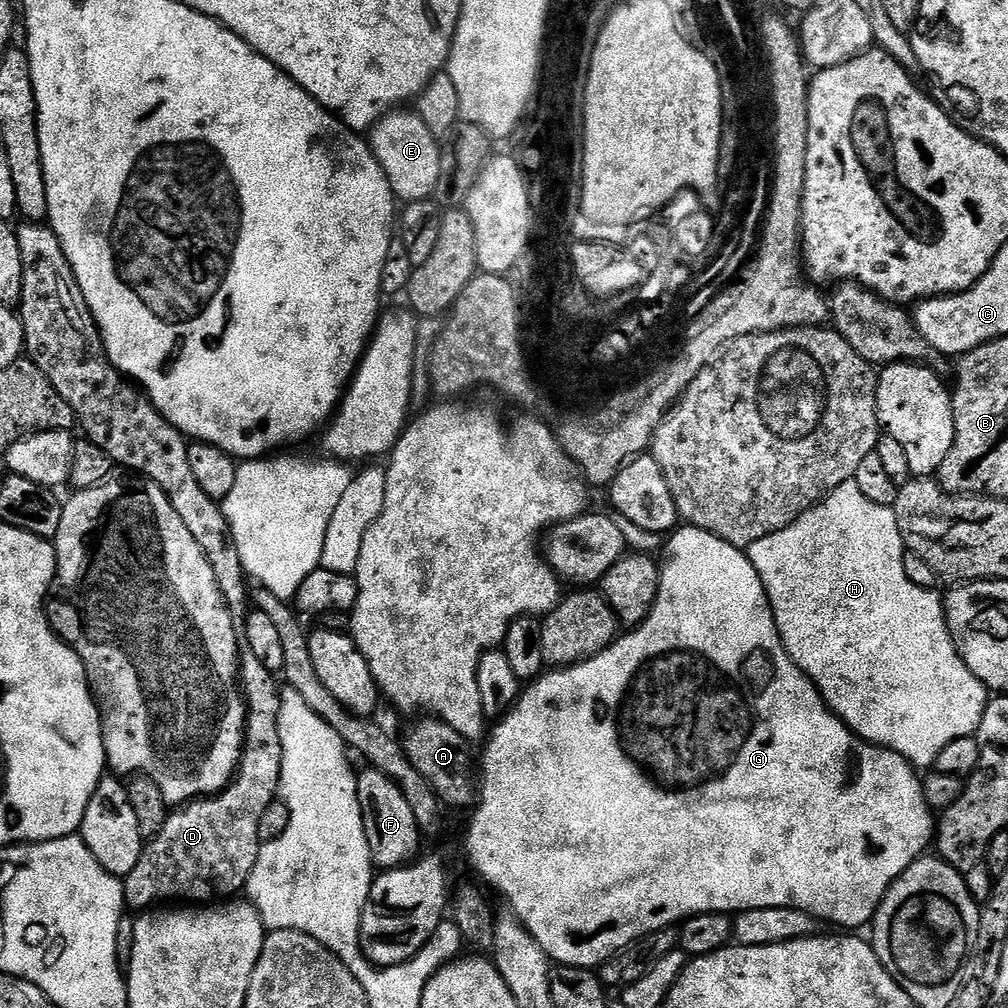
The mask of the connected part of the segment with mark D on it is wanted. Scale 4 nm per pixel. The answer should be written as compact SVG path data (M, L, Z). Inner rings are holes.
M245 655L240 661L240 687L244 703L246 705L246 723L244 726L244 755L240 757L240 766L236 770L235 776L232 777L232 783L222 792L217 792L215 796L206 796L199 800L191 800L190 803L177 807L175 811L169 815L168 821L162 826L162 830L157 836L151 837L145 843L142 858L138 858L138 866L134 866L134 870L130 870L130 874L123 877L124 886L124 903L129 909L140 908L139 910L148 910L159 900L192 900L193 905L200 906L205 902L215 901L217 898L232 898L235 892L243 893L248 886L248 879L254 870L254 862L258 862L258 854L260 853L261 842L258 836L259 819L266 812L266 808L270 807L277 799L280 791L280 775L282 774L282 738L278 730L278 714L280 713L280 689L281 685L276 684L277 677L270 670L266 670L266 666L262 666L262 662L258 662L258 658Z

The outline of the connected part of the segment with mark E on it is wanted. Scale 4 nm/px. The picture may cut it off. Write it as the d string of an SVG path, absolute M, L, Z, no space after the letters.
M393 110L389 112L388 115L383 116L382 119L370 129L370 143L372 153L378 158L378 162L390 182L392 192L396 195L397 201L415 202L436 196L436 187L440 185L440 177L442 175L442 164L440 168L441 141L432 133L430 126L426 126L426 122L422 122L422 118L417 116L415 111Z

